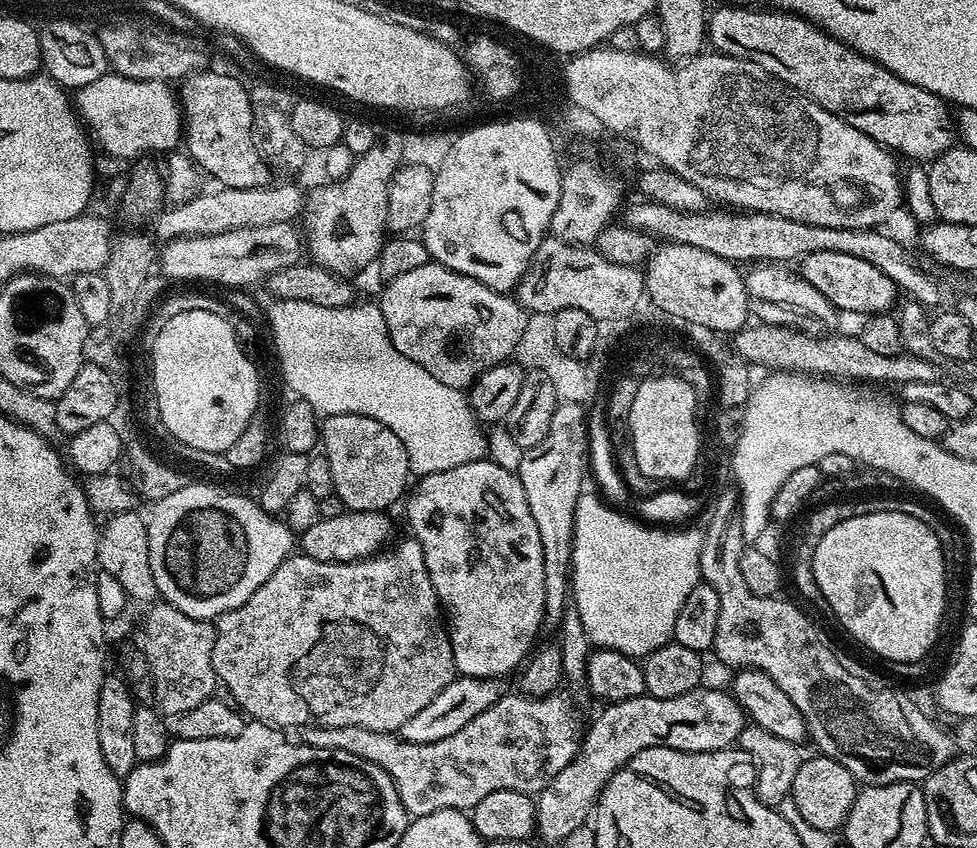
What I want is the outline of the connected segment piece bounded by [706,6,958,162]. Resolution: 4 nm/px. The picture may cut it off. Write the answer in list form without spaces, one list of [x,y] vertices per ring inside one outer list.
[[[752,6],[720,8],[708,16],[706,36],[711,47],[713,44],[716,47],[713,49],[719,55],[742,58],[754,62],[754,66],[762,66],[766,74],[778,78],[786,86],[798,89],[803,96],[809,96],[818,106],[850,122],[850,126],[862,130],[862,134],[874,138],[874,142],[893,153],[902,152],[914,159],[914,162],[931,162],[943,152],[957,147],[958,133],[954,123],[954,112],[942,97],[934,95],[930,90],[922,90],[922,86],[914,86],[898,78],[876,60],[866,58],[846,47],[841,40],[836,40],[808,20],[779,10],[757,10]]]

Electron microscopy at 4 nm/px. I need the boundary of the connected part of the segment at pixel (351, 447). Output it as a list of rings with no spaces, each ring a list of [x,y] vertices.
[[[362,414],[327,417],[322,424],[322,454],[330,462],[330,474],[334,477],[332,491],[345,509],[379,511],[405,495],[404,487],[410,477],[406,446],[402,446],[390,426],[382,426],[374,418]]]

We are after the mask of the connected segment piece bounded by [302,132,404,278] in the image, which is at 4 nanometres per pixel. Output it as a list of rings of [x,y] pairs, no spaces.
[[[392,132],[388,137],[377,142],[368,153],[361,155],[354,162],[350,174],[341,180],[321,183],[321,188],[307,193],[302,213],[302,232],[306,237],[306,252],[315,263],[321,264],[339,276],[351,277],[351,272],[360,272],[368,263],[375,261],[384,249],[386,239],[388,191],[396,169],[404,164],[402,156],[404,137],[400,132]]]

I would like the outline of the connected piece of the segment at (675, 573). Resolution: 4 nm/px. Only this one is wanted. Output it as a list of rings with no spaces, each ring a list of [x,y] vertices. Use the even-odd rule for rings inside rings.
[[[581,492],[576,503],[570,596],[577,604],[582,626],[593,645],[611,642],[615,652],[643,658],[672,640],[674,618],[678,618],[686,594],[701,583],[700,551],[704,534],[699,527],[649,526],[644,522],[637,523],[636,532],[624,528],[623,514],[615,512],[613,505],[592,492]],[[635,544],[636,577],[632,584],[636,587],[636,600],[624,600],[624,568],[632,564]]]

